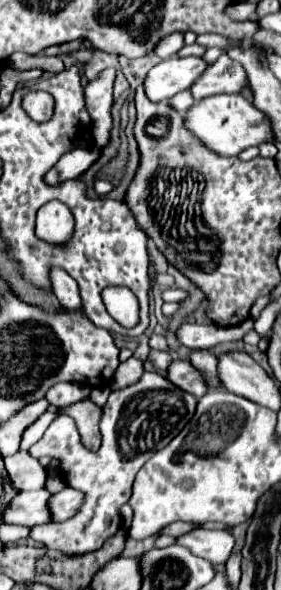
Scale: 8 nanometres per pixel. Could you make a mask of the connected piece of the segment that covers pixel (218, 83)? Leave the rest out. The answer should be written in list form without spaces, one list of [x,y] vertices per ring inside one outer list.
[[[221,54],[215,64],[199,76],[199,82],[189,88],[195,100],[215,96],[215,94],[225,94],[225,92],[241,92],[241,88],[247,84],[247,72],[245,68],[231,60],[227,54]]]

